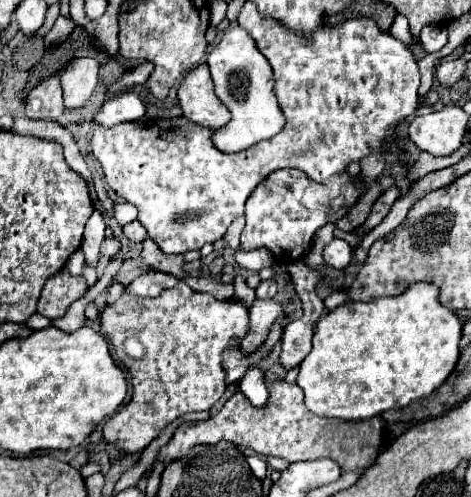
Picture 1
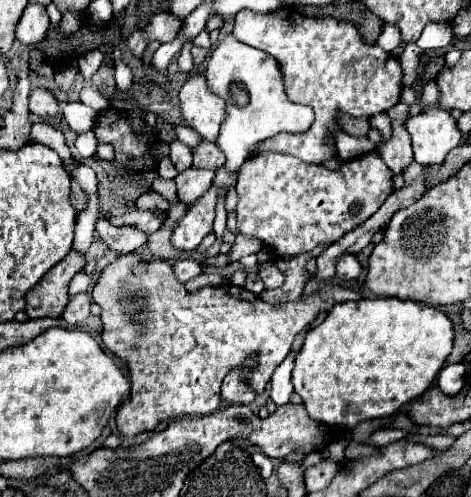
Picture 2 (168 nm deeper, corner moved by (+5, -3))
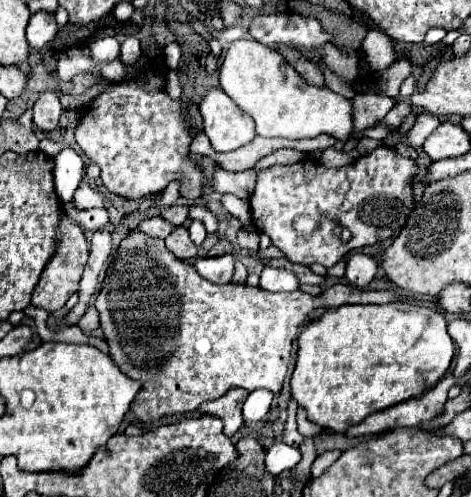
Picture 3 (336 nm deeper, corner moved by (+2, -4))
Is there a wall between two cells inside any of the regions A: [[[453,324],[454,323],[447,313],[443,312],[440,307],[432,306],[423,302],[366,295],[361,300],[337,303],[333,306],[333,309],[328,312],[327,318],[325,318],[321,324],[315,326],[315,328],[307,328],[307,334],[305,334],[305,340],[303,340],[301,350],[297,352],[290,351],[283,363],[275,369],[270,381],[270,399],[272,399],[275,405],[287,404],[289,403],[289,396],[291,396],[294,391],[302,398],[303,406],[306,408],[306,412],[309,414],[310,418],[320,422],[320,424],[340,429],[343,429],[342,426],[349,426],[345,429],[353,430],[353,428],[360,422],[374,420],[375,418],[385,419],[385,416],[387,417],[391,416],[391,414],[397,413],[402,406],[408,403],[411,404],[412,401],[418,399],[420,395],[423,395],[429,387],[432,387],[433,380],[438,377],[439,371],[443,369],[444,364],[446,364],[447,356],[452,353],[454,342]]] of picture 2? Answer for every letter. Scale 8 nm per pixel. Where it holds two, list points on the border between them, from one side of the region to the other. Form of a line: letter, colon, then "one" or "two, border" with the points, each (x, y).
A: two, border (296, 352), (290, 373), (290, 381), (294, 390)

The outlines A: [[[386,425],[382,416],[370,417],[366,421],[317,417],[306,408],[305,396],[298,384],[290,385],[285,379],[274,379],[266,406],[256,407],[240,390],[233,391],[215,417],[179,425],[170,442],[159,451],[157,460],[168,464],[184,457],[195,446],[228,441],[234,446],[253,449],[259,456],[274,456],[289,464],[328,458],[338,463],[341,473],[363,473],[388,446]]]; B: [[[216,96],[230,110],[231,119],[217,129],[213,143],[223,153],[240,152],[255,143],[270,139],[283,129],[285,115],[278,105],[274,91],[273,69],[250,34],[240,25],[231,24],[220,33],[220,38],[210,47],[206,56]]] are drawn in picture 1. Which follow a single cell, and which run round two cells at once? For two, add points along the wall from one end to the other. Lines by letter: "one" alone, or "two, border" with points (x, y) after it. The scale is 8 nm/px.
A: one
B: one

